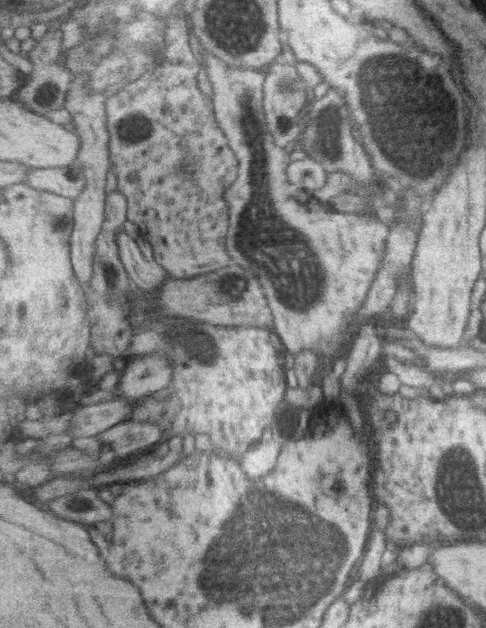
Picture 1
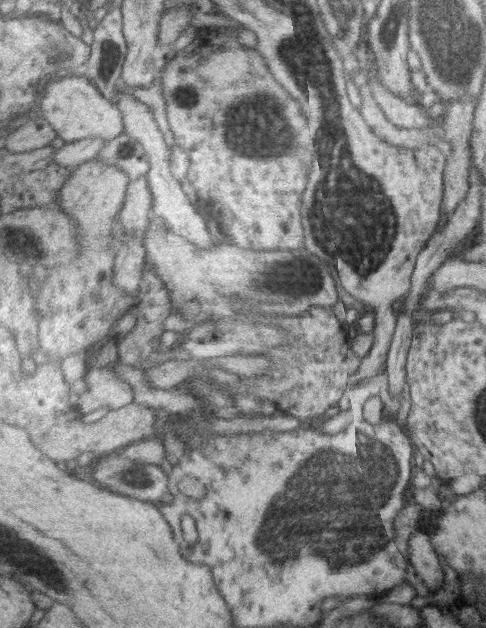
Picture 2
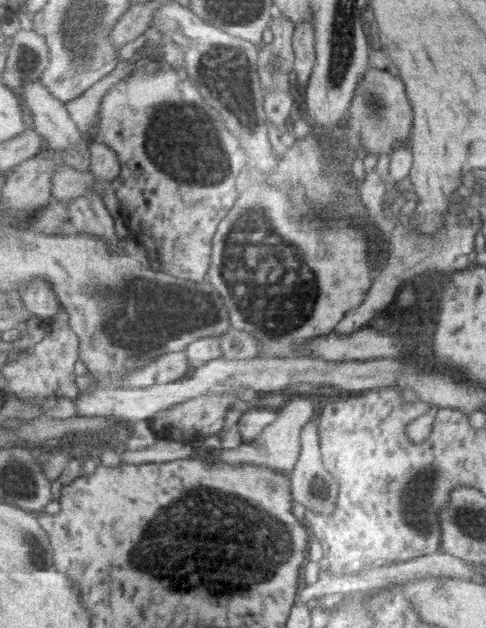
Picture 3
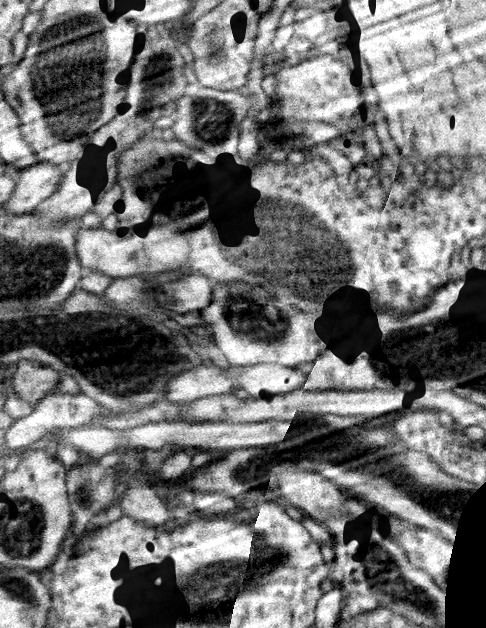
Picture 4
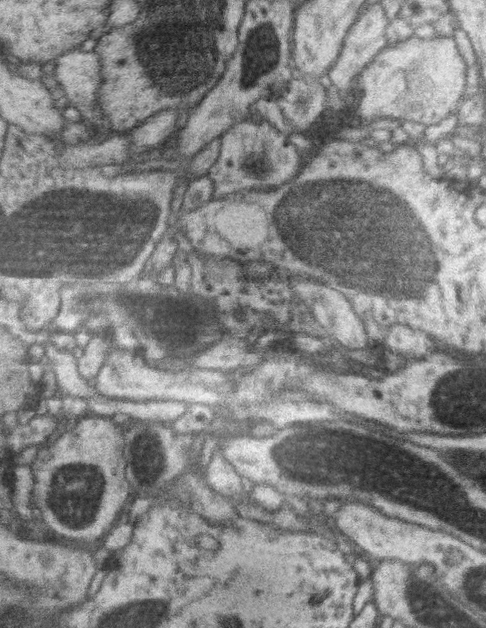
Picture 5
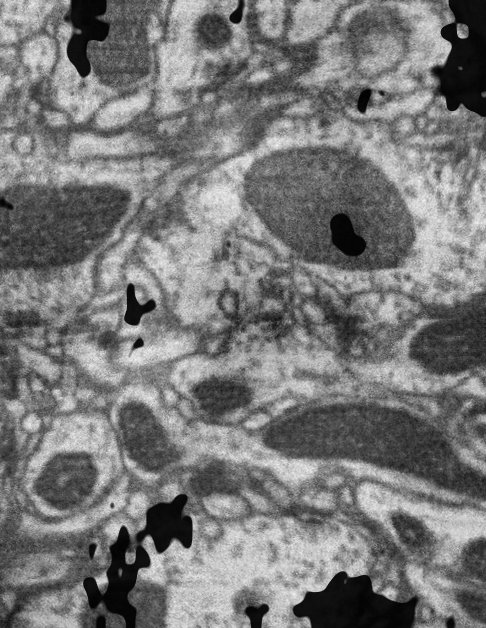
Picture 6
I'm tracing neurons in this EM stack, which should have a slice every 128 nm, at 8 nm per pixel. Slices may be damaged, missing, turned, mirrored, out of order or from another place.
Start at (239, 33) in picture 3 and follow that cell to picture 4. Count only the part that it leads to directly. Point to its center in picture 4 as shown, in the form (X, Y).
(223, 43)

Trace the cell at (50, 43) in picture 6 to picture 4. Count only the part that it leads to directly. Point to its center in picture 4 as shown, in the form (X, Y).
(2, 120)

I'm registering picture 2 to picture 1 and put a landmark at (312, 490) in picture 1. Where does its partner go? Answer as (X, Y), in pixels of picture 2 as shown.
(365, 417)

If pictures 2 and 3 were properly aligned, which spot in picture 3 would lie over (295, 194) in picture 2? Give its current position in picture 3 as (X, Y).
(209, 220)

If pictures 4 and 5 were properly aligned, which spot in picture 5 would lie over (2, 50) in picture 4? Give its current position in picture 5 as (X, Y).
(97, 15)

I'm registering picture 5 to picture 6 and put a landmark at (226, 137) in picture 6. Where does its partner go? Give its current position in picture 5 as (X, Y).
(265, 160)

